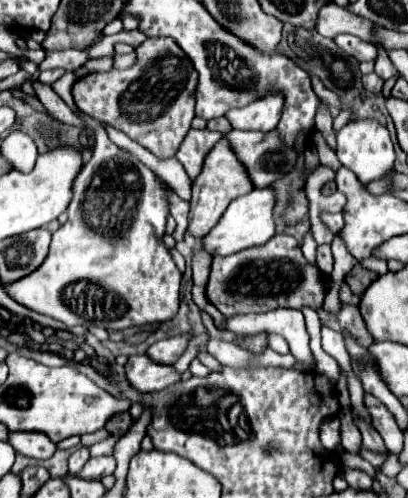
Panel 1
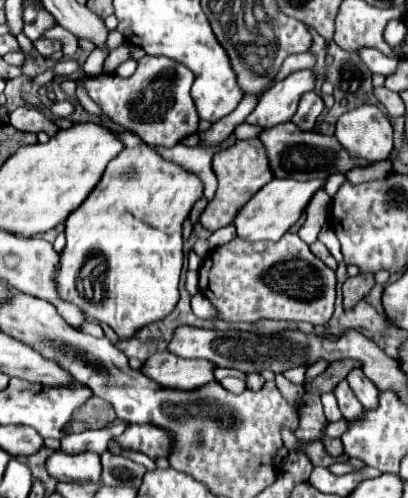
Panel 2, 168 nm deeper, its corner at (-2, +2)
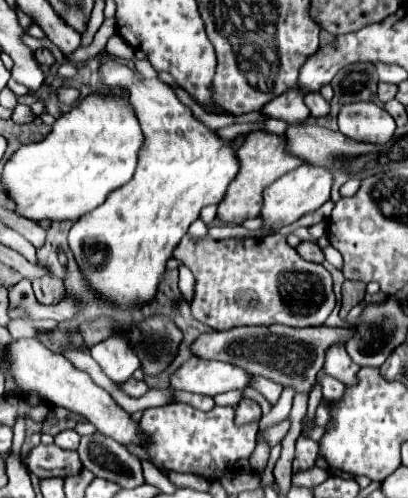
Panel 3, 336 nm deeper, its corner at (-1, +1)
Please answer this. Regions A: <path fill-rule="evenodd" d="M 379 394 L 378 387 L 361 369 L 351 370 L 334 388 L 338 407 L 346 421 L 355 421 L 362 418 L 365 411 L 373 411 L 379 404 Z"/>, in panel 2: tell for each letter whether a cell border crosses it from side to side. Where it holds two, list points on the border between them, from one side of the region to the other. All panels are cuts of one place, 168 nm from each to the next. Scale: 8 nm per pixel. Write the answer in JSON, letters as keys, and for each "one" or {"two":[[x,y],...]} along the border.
{"A":{"two":[[345,379],[354,395],[365,410]]}}

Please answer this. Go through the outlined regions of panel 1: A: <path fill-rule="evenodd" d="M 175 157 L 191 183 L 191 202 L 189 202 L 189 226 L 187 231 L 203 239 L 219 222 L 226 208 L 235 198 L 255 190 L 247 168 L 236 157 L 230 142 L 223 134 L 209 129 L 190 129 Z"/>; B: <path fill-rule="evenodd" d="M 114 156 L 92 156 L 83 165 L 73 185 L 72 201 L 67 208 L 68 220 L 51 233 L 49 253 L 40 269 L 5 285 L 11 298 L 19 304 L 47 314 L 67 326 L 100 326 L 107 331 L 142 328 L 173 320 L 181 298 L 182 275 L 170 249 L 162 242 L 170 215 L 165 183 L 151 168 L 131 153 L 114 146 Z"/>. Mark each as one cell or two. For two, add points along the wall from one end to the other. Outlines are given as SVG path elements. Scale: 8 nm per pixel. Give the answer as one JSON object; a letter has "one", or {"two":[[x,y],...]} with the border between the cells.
{"A":{"two":[[222,137],[205,156],[201,170],[192,183]]},"B":"one"}

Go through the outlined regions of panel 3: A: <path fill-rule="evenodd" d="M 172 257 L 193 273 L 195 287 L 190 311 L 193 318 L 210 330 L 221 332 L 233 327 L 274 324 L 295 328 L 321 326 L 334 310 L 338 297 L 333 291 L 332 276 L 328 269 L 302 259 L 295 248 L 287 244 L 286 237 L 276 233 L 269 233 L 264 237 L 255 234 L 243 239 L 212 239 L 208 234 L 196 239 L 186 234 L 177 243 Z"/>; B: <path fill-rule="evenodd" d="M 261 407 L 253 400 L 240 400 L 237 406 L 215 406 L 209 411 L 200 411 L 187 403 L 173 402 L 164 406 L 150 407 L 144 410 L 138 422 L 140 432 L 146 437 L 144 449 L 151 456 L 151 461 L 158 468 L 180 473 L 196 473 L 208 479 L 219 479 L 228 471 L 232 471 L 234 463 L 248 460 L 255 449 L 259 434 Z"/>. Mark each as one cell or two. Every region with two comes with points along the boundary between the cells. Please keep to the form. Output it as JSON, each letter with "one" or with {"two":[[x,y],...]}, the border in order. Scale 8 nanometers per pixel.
{"A":"one","B":{"two":[[235,406],[234,420],[238,424],[258,420]]}}

